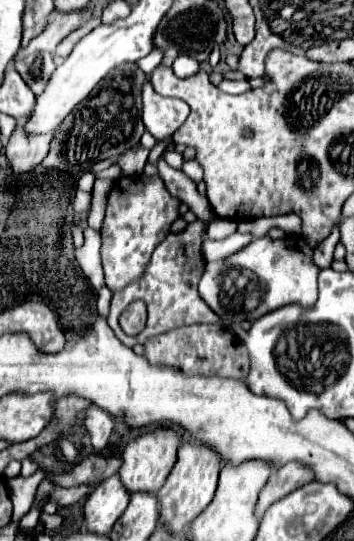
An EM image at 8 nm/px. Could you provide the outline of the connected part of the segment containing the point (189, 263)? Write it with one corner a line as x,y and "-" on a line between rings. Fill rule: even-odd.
196,220
188,224
178,234
168,234
166,240
154,250
152,262
148,264
144,278
128,284
124,290
116,292
112,296
108,326
114,330
114,334
120,338
120,342
128,344
130,348
134,344
144,344
148,338
164,334
168,330
180,328
180,326
192,326
192,324
216,324
220,318
210,310
210,306
200,298
198,294
198,282
204,274
204,256
202,256
202,232
206,230
204,220
-
134,300
144,300
148,306
148,322
146,328
138,336
126,336
118,324
120,314
126,310
126,306

